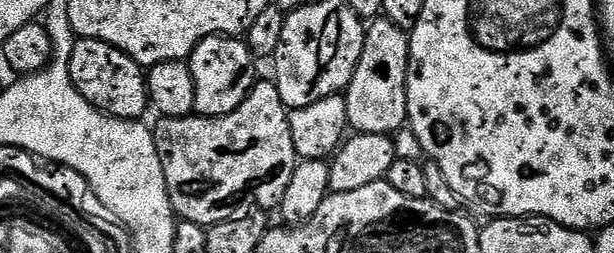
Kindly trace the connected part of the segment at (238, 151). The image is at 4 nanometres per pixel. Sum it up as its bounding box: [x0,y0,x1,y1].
[153,80,297,228]

